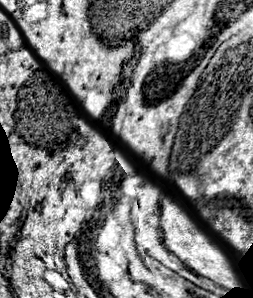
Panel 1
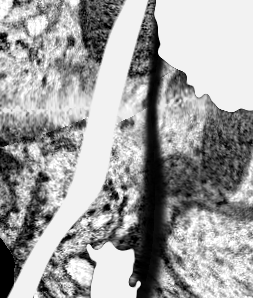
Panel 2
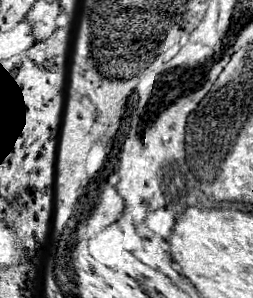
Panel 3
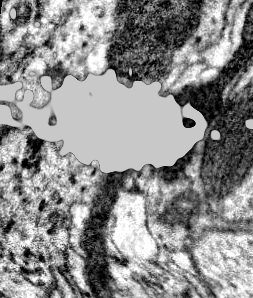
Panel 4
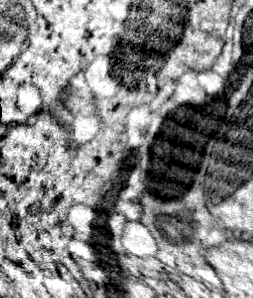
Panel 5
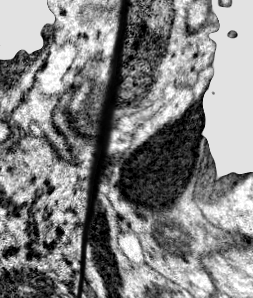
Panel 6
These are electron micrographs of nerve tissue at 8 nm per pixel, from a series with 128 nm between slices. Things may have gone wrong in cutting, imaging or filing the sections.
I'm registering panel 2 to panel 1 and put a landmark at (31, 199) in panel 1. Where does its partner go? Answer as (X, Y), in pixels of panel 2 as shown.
(42, 191)

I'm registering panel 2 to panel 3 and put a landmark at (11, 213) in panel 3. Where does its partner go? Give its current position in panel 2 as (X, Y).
(18, 197)

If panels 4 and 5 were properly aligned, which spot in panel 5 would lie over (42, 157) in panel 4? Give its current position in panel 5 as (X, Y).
(41, 157)

